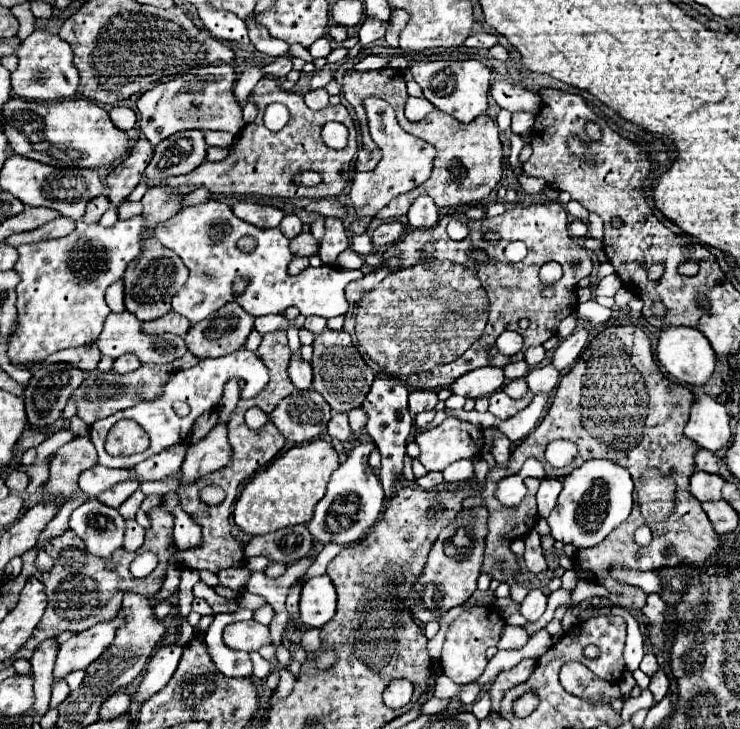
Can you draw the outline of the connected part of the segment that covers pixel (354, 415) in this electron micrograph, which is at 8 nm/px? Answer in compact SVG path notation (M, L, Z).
M354 408L348 412L348 418L350 418L350 428L352 430L360 430L364 424L366 424L366 412L362 408Z

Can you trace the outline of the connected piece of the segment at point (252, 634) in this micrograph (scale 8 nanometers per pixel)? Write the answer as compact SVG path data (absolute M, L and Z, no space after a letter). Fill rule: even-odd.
M244 620L244 622L232 622L222 632L224 644L234 650L258 650L266 644L272 644L268 626L256 622L256 620Z

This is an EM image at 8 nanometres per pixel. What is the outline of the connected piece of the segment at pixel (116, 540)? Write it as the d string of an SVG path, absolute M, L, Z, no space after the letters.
M90 500L76 508L70 516L70 528L84 540L94 556L108 558L112 552L122 548L124 518L118 510L98 500Z

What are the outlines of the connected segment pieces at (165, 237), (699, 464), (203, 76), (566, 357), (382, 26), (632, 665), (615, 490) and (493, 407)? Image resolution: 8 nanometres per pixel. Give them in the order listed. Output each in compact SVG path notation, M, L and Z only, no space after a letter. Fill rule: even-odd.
M208 200L204 204L182 208L170 220L154 230L158 242L166 248L172 248L190 273L190 285L184 285L171 301L172 310L186 316L192 324L208 318L208 314L216 312L220 306L236 300L248 314L278 314L288 306L296 306L304 316L316 314L322 318L344 316L348 310L348 302L344 296L344 288L348 282L362 278L360 270L348 272L330 266L306 268L298 276L288 276L288 262L294 258L286 240L286 236L278 228L256 228L234 216L232 208L224 202ZM254 236L258 246L252 254L244 254L236 248L238 238ZM236 276L248 276L250 284L242 296L232 294L232 280Z
M698 448L696 456L694 456L694 462L696 462L696 468L698 468L698 470L718 474L718 458L716 458L716 454L714 454L714 452Z
M232 64L192 68L178 78L158 84L144 92L138 102L138 126L150 144L158 144L164 138L180 130L226 130L238 134L242 130L242 104L234 98L236 70Z
M586 328L576 330L574 334L570 334L570 336L556 348L556 352L554 352L554 356L552 356L552 364L554 364L560 372L566 370L568 366L572 366L572 364L578 360L578 356L580 356L580 352L584 350L586 342L588 342L588 330L586 330Z
M364 20L360 30L358 30L358 38L360 38L360 46L366 48L368 44L372 44L374 40L378 38L384 38L384 32L386 32L388 22L382 22L379 20Z
M614 606L614 615L621 616L626 620L628 626L628 636L626 636L626 648L624 648L624 662L626 662L626 670L634 672L644 656L644 638L640 634L638 622L630 616L628 610L619 606Z
M588 460L562 480L564 488L558 504L548 516L550 534L554 540L572 544L574 548L592 548L600 544L632 510L632 478L626 468L610 460Z
M498 390L498 392L494 392L490 396L490 408L488 408L488 412L492 412L496 418L512 418L516 412L524 410L532 402L532 398L534 398L534 392L528 392L524 398L512 400L502 390Z

